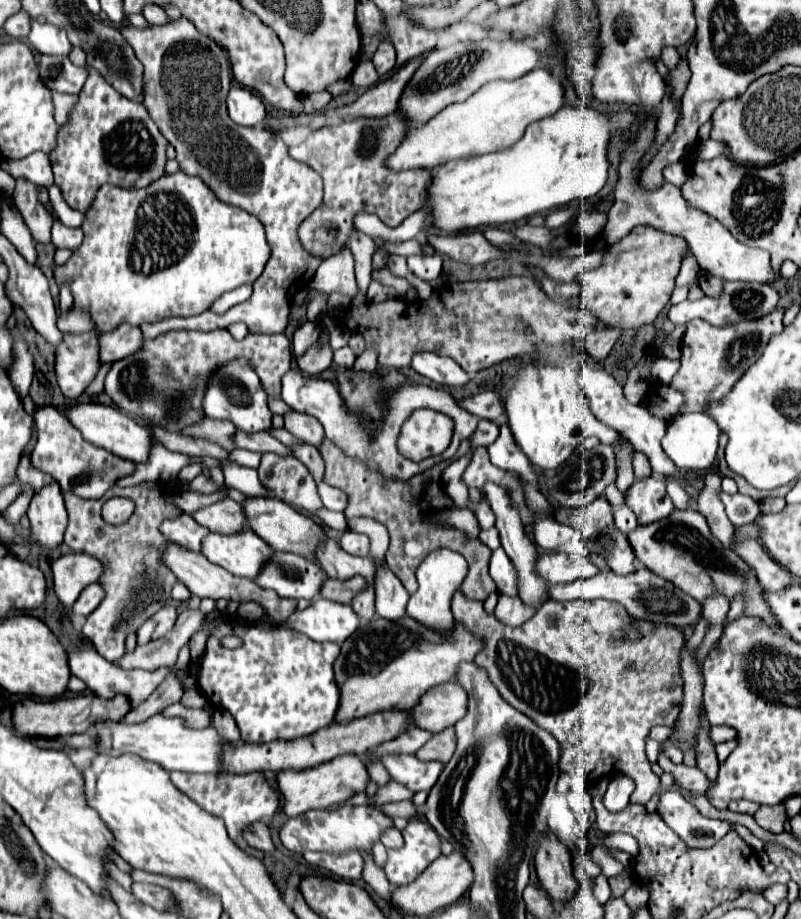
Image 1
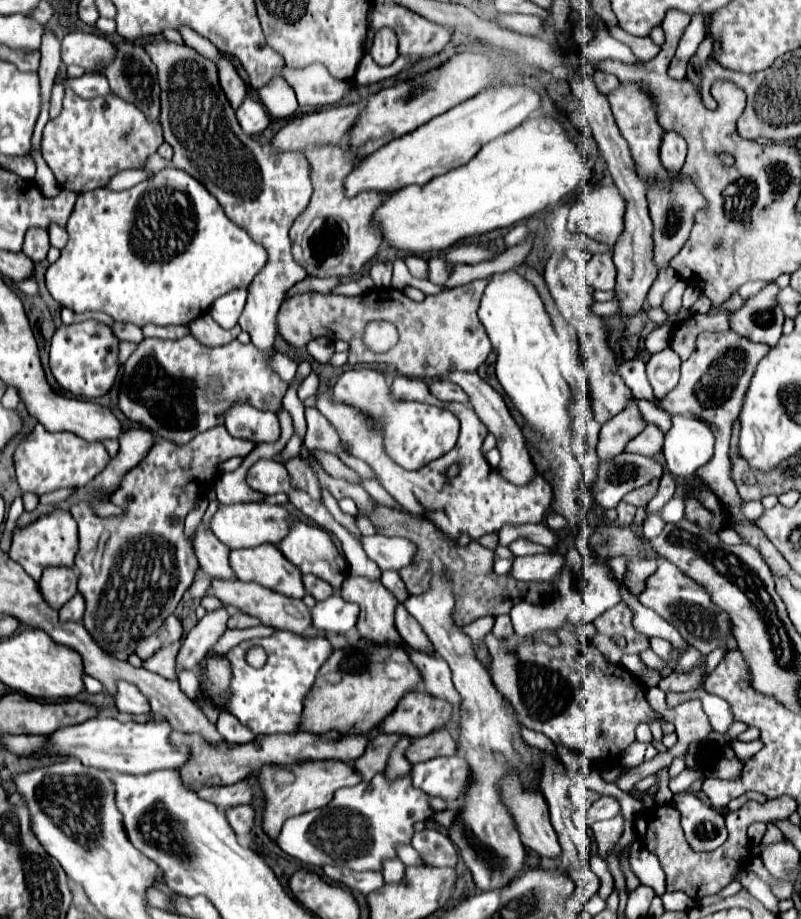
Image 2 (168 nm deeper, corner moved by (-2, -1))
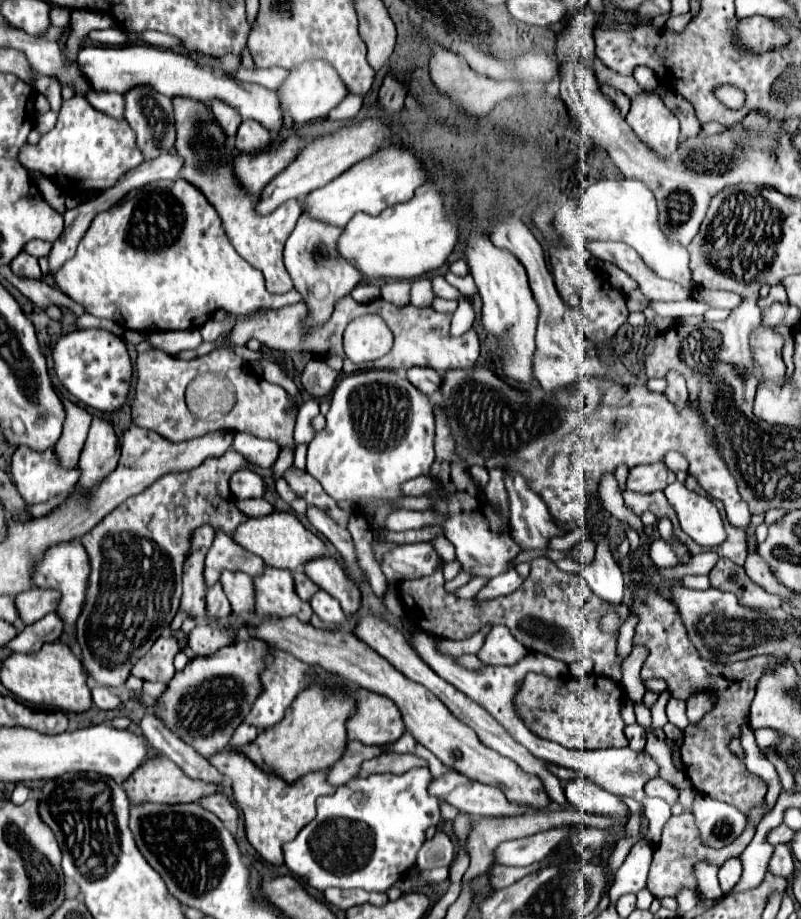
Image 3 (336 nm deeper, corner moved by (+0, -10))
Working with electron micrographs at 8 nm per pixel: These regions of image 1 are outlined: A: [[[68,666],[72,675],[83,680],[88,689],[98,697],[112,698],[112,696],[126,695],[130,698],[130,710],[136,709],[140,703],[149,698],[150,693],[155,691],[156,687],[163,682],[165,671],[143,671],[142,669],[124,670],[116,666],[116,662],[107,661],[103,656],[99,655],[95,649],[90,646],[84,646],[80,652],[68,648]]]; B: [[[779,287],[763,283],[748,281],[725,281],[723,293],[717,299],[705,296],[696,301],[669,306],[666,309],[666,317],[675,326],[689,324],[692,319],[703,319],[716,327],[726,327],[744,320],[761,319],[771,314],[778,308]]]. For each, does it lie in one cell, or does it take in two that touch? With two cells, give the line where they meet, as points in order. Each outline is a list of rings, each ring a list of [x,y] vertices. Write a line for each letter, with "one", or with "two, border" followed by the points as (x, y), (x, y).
A: one
B: one

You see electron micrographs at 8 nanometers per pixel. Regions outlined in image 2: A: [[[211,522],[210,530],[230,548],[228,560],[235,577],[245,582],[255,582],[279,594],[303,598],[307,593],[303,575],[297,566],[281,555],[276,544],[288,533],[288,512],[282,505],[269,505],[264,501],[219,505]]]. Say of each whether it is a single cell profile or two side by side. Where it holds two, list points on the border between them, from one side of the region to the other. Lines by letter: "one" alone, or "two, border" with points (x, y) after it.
A: two, border (275, 545), (265, 542), (250, 547), (230, 550)

